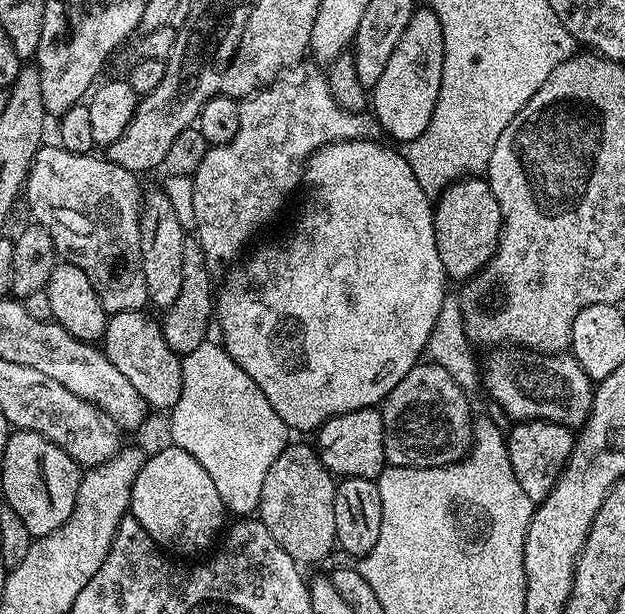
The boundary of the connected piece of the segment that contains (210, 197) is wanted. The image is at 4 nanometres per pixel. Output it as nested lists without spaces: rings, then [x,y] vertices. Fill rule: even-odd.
[[[299,68],[290,70],[291,77],[280,76],[239,101],[237,135],[229,143],[210,146],[193,175],[194,232],[208,262],[233,260],[250,243],[251,236],[282,211],[291,192],[298,185],[300,188],[311,154],[336,141],[362,141],[380,136],[379,123],[370,112],[350,113],[333,99],[326,72]]]

